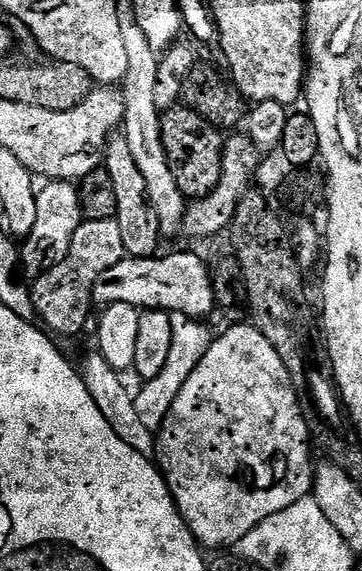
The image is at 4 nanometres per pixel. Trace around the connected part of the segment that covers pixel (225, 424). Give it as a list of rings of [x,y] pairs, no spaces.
[[[254,325],[229,327],[218,339],[216,336],[210,342],[203,361],[199,361],[195,373],[191,373],[191,377],[187,377],[183,389],[179,389],[179,397],[175,397],[175,401],[169,406],[167,417],[163,421],[160,431],[156,432],[155,444],[159,470],[164,475],[165,483],[173,495],[177,512],[183,517],[183,521],[189,526],[189,532],[202,548],[232,548],[240,539],[247,537],[247,533],[251,533],[251,529],[255,529],[255,525],[267,521],[267,517],[271,517],[283,509],[295,505],[295,501],[306,498],[313,490],[315,455],[311,450],[309,431],[303,413],[300,411],[300,402],[296,397],[295,389],[292,388],[291,377],[288,376],[288,371],[284,368],[283,361],[280,360],[279,353],[272,348],[271,341],[267,340],[260,329]]]

